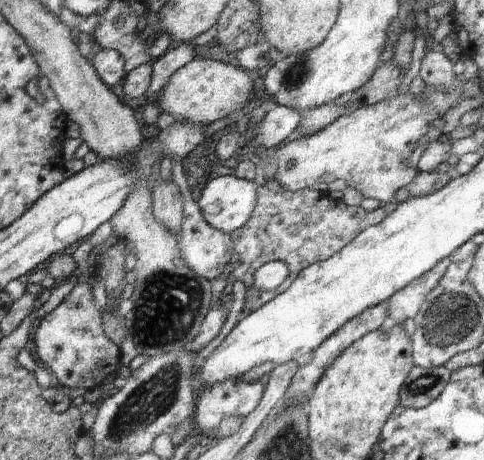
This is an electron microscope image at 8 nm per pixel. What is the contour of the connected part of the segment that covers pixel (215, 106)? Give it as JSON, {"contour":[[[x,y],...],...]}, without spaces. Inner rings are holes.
{"contour":[[[198,59],[180,68],[164,88],[159,106],[177,121],[189,121],[201,126],[243,108],[253,88],[252,78],[240,66],[234,67],[214,59]]]}

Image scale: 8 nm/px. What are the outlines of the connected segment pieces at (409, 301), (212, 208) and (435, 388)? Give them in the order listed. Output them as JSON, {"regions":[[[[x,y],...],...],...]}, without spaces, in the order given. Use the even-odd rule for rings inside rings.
{"regions":[[[[449,257],[442,258],[432,269],[393,293],[386,300],[388,316],[394,318],[398,325],[402,325],[406,318],[413,318],[425,295],[437,284],[449,263]]],[[[233,174],[207,181],[196,200],[203,217],[217,230],[231,234],[243,226],[256,206],[252,181]]],[[[412,365],[398,392],[398,404],[412,409],[427,406],[445,386],[450,371],[443,365],[424,369]]]]}

